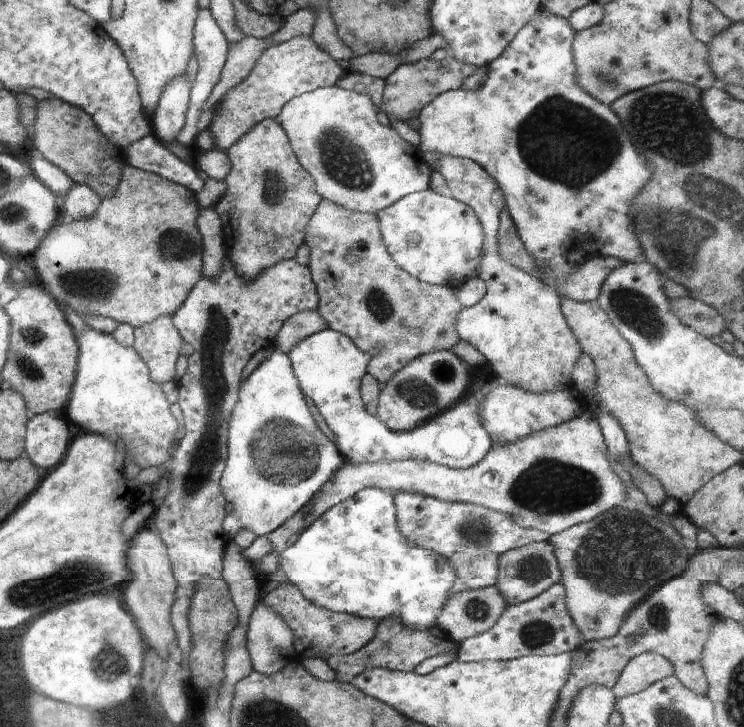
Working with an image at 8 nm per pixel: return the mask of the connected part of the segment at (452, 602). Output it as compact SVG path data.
M496 586L464 590L446 599L445 605L438 615L437 626L446 631L450 638L459 644L467 638L488 632L504 614L507 606L504 596L498 592Z

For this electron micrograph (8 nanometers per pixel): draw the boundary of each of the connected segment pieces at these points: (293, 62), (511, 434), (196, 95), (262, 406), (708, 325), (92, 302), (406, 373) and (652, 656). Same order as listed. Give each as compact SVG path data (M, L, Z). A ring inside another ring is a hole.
M292 38L278 46L270 46L262 52L260 60L244 82L232 88L219 102L208 129L214 138L214 149L227 151L245 132L264 119L275 119L284 104L298 94L312 92L322 86L332 87L347 70L342 69L328 53L310 38Z
M506 384L497 386L491 392L486 391L484 402L480 404L482 426L490 434L492 442L508 444L518 442L534 432L542 432L548 428L556 428L564 422L570 422L578 413L576 395L570 390L557 390L552 392L528 392L520 386Z
M199 8L195 26L193 28L193 54L196 56L198 62L198 71L196 79L191 86L191 100L189 101L189 107L187 110L188 115L185 122L190 122L190 120L194 122L194 118L196 118L196 124L198 124L200 114L204 111L202 106L204 106L204 102L208 100L208 96L211 95L212 89L220 80L221 72L228 56L228 45L224 33L220 26L218 26L216 20L214 20L210 9Z
M274 347L270 358L266 358L240 385L238 402L228 421L228 456L220 479L222 496L232 504L232 510L226 513L222 521L228 538L242 528L256 532L257 537L274 532L307 506L322 485L334 476L336 470L342 468L345 460L334 443L316 425L302 393L290 358Z
M678 298L672 300L670 306L672 314L692 330L708 337L721 336L722 332L728 330L728 322L724 320L720 312L710 308L706 302L692 300L692 298Z
M125 164L124 168L122 168L122 178L120 178L120 184L118 184L116 194L112 198L100 201L96 216L75 221L66 219L64 222L70 222L70 224L62 224L61 222L60 224L56 224L56 228L52 228L48 232L48 236L44 238L44 244L40 244L40 248L34 254L36 270L38 270L38 274L40 274L42 282L44 282L44 287L48 288L48 292L51 292L52 296L56 297L56 300L60 300L60 304L66 302L66 306L72 308L76 313L82 312L84 314L86 312L89 316L92 316L92 314L110 316L110 318L114 318L119 323L128 323L134 329L144 326L144 324L148 324L149 322L154 322L156 317L160 315L171 316L182 306L182 303L186 300L188 294L190 294L190 290L205 277L204 270L202 270L202 266L204 266L202 264L202 252L204 252L203 240L196 226L200 209L195 193L188 190L188 188L184 188L181 184L172 182L171 180L166 180L158 176L158 174L143 171L142 169ZM74 260L78 260L78 266L72 264Z
M451 350L436 351L418 356L408 362L384 385L378 401L377 417L394 432L410 432L429 418L444 412L454 404L458 396L462 396L464 388L470 382L469 366L454 356ZM466 368L466 370L464 370Z
M643 652L625 665L611 688L615 699L638 694L651 684L674 674L673 666L660 654Z

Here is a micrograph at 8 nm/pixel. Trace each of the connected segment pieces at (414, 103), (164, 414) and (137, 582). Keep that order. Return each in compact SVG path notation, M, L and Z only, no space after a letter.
M447 54L442 60L432 60L424 58L412 64L400 64L392 75L388 76L387 84L382 97L382 112L394 120L408 122L412 118L417 118L420 110L446 91L460 89L464 78L468 78L472 72L476 72L478 66L470 66L466 62L456 60L453 55Z
M82 330L75 334L78 344L76 380L68 416L78 424L76 431L122 438L134 462L143 468L162 468L172 460L178 422L170 411L162 385L152 382L148 366L134 347L122 346L111 334Z
M148 526L140 528L132 540L129 540L129 544L126 558L128 558L130 578L124 588L124 606L134 616L144 636L144 642L150 646L151 650L154 648L156 654L160 654L166 662L169 657L168 648L176 642L176 633L170 622L170 613L177 589L167 548L159 534L149 529Z

